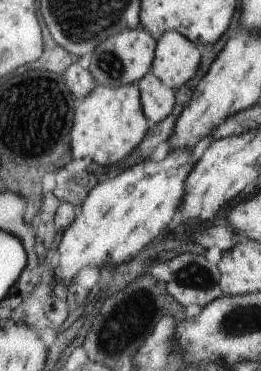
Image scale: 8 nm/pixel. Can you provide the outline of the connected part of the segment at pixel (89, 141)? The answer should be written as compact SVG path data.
M138 84L134 85L98 85L94 92L88 95L78 105L75 112L74 126L72 129L72 158L93 158L94 162L112 166L120 160L124 160L135 146L142 142L146 136L150 124L148 117L145 115L144 106L141 101L141 90Z

